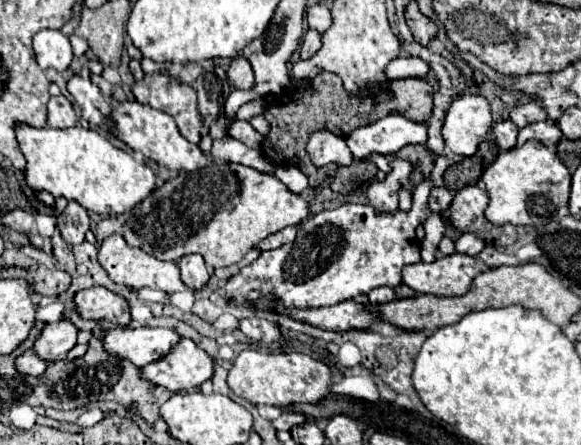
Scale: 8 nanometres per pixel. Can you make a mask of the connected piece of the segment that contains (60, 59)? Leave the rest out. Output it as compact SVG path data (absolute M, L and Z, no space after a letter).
M43 29L33 37L33 55L43 71L65 71L73 59L69 39L55 29Z

